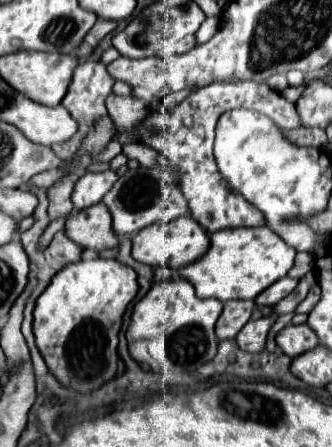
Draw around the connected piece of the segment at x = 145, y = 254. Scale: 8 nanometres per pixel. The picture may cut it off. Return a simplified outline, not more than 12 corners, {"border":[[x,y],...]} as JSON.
{"border":[[180,216],[132,238],[150,266],[180,270],[210,248],[210,234]]}

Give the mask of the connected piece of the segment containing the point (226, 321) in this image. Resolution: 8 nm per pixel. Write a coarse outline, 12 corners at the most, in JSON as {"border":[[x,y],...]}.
{"border":[[230,300],[216,324],[220,340],[234,338],[250,320],[254,300]]}

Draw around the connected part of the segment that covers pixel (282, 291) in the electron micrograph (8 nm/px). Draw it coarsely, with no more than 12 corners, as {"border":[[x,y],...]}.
{"border":[[286,276],[256,298],[258,306],[274,306],[296,288]]}

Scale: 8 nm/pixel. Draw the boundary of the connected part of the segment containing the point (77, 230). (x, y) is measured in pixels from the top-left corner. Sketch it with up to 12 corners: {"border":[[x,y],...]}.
{"border":[[108,208],[72,212],[66,234],[96,252],[116,248]]}

